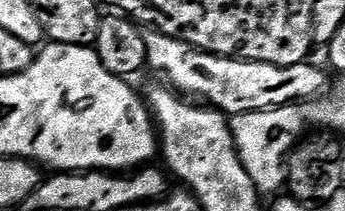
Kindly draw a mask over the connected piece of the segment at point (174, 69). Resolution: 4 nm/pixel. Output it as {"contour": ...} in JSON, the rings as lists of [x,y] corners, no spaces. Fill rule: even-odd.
{"contour":[[[154,28],[145,34],[145,43],[150,71],[153,69],[155,73],[162,74],[166,78],[162,79],[178,94],[208,104],[226,116],[272,110],[275,106],[292,106],[312,100],[327,90],[324,72],[312,66],[309,60],[290,67],[277,67],[249,59],[225,58],[223,55],[209,54],[183,40],[173,39]]]}

